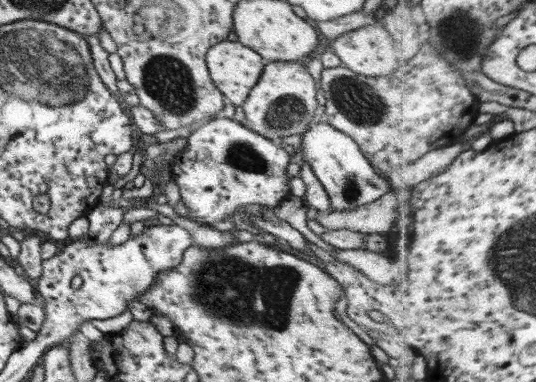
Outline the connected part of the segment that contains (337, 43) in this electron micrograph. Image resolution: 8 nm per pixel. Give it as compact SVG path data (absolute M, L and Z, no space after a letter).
M380 22L368 24L355 30L342 32L331 41L330 51L338 57L342 66L358 75L366 77L384 77L388 75L396 65L394 59L394 45L391 35L382 27Z

